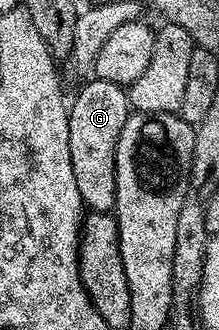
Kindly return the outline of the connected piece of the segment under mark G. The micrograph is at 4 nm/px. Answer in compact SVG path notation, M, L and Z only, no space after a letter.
M91 77L72 98L68 109L68 150L72 152L72 172L76 175L76 186L80 188L82 203L87 211L95 214L109 214L116 204L116 144L124 124L130 119L132 107L127 87L112 84L112 80Z

